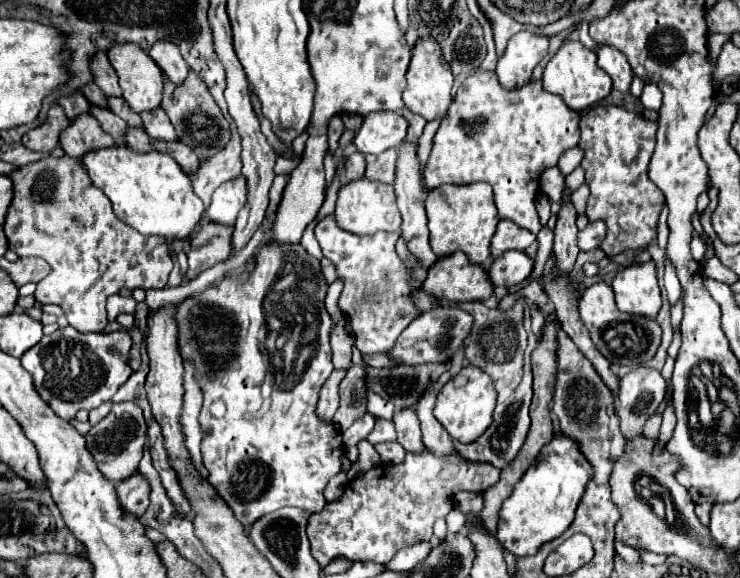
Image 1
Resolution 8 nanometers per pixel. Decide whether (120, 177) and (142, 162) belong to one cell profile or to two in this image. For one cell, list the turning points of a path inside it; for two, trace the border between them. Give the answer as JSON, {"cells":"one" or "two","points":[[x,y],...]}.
{"cells":"one","points":[[131,165]]}

